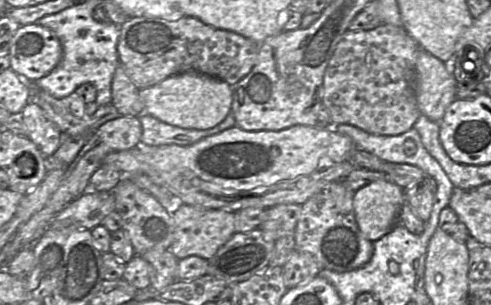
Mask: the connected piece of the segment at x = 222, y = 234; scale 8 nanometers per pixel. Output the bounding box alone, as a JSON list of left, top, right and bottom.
[169,204,236,260]

